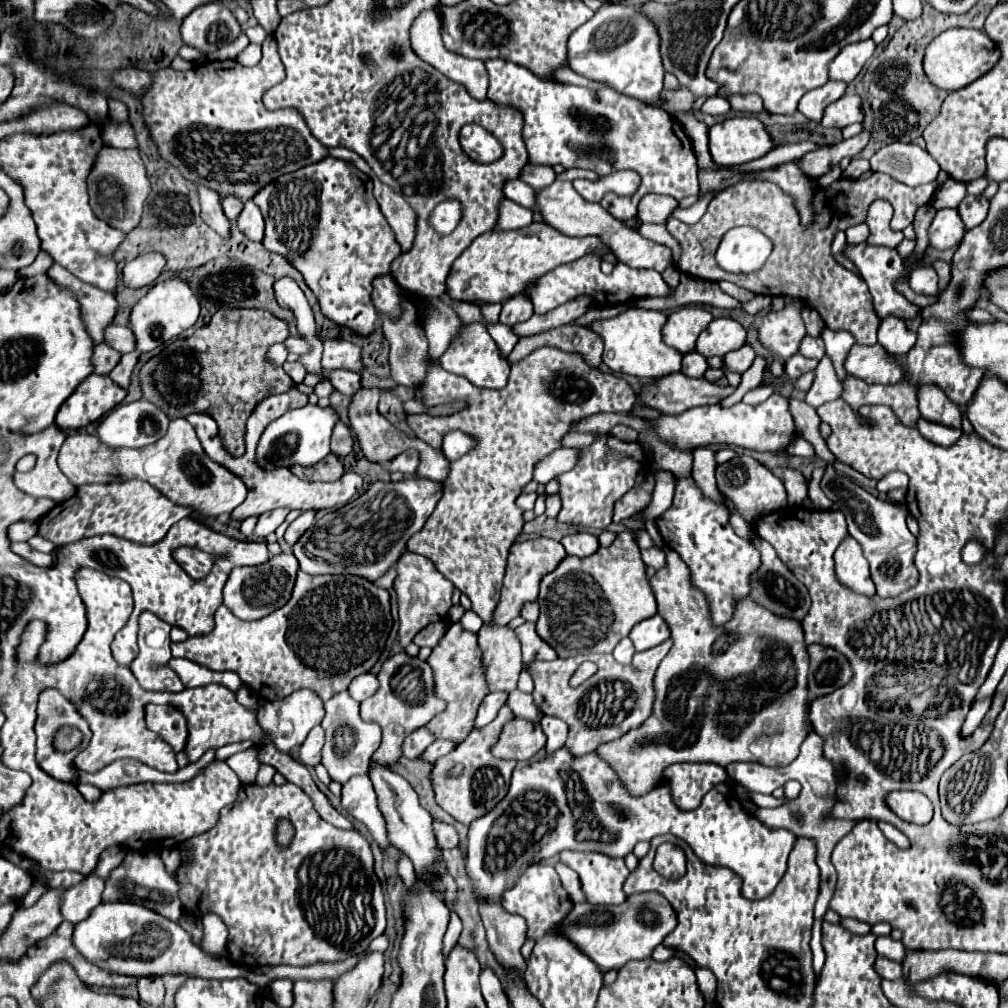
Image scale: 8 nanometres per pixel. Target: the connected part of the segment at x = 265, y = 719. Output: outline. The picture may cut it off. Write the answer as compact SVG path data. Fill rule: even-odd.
M299 689L285 699L265 703L263 707L257 709L257 717L259 717L259 725L271 737L275 747L283 753L293 753L293 749L301 747L301 743L307 739L309 731L321 723L323 703L321 699L317 699L317 695L311 689Z

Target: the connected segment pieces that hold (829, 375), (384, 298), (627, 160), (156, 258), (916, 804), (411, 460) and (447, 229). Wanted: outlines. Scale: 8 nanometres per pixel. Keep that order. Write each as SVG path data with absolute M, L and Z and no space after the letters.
M825 355L815 369L815 381L813 381L811 389L807 391L805 401L813 407L819 407L819 403L841 397L841 391L843 391L843 387L841 387L839 377L835 375L835 367L833 367L831 359Z
M383 275L373 283L373 303L379 313L397 317L401 313L401 301L399 287L391 275Z
M485 61L489 75L487 97L509 105L523 115L523 141L533 165L563 165L591 169L597 175L631 169L641 175L641 187L629 197L605 195L605 207L615 219L627 221L637 215L637 203L647 193L671 195L677 201L699 195L697 159L681 123L663 109L649 107L613 89L591 91L575 85L551 83L535 77L529 69L505 61Z
M145 253L131 261L127 261L123 269L123 281L125 285L139 289L145 285L151 285L163 271L165 257L161 253Z
M891 791L887 795L887 805L905 821L925 825L933 817L931 801L917 791Z
M409 449L409 451L403 451L401 455L397 455L393 461L389 461L385 467L387 467L387 471L401 471L401 473L413 475L417 471L417 465L419 465L419 455L417 455L417 451Z
M445 199L431 213L431 227L435 231L448 235L457 227L462 218L462 206L455 199Z

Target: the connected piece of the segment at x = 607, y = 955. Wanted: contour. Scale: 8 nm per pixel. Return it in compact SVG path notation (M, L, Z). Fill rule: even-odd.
M649 891L631 895L621 905L575 905L563 925L565 935L577 943L577 947L587 953L601 971L611 971L621 969L627 961L651 957L653 949L663 943L665 935L677 927L677 915L663 895Z

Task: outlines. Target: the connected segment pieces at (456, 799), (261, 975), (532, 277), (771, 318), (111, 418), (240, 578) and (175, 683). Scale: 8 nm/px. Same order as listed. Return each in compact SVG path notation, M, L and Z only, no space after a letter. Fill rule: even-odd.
M503 705L501 711L497 713L497 717L489 725L485 725L481 729L473 729L469 733L469 737L465 737L465 741L461 741L449 755L437 759L435 769L433 769L435 799L437 799L437 805L443 811L447 811L455 821L459 821L463 825L471 825L471 821L489 813L507 795L509 779L511 779L511 773L513 773L517 761L497 759L491 755L489 747L497 741L503 723L507 723L511 719L513 719L511 709L507 705ZM455 765L463 765L463 771L459 777L449 777L449 771Z
M101 903L97 905L91 915L75 925L73 933L73 943L85 955L91 963L99 965L101 969L115 971L121 975L131 975L131 977L161 977L167 973L189 973L189 975L199 975L205 979L249 979L249 983L265 989L269 987L275 979L290 978L297 979L330 979L336 980L343 973L350 971L357 963L373 951L384 952L389 945L389 939L385 934L375 938L369 947L357 955L351 955L347 959L335 963L317 963L305 967L295 967L287 965L261 967L261 971L253 971L247 967L241 967L233 963L231 959L217 959L207 953L203 953L199 947L193 945L191 937L187 931L179 927L179 923L169 921L161 917L155 911L149 911L141 905L133 903Z
M531 223L523 229L501 231L493 229L479 235L453 263L447 277L447 293L453 301L465 301L473 305L503 303L529 285L535 285L553 267L577 261L593 253L601 245L597 237L567 237L547 223Z
M787 297L785 307L781 311L767 313L759 327L759 339L763 347L783 361L799 351L799 343L807 335L805 323L801 319L803 307L805 303L801 299Z
M139 399L129 405L117 405L111 409L103 423L97 427L101 441L119 447L145 447L161 439L167 431L169 417L161 407Z
M279 553L263 565L237 567L229 575L229 579L223 587L223 603L239 619L245 619L245 621L261 619L287 603L287 599L291 597L291 591L293 591L297 569L299 569L299 563L291 553Z
M149 611L141 615L139 655L131 663L131 671L135 673L143 689L177 691L177 693L185 689L177 673L167 665L171 659L169 629L171 625L161 621L157 615Z

